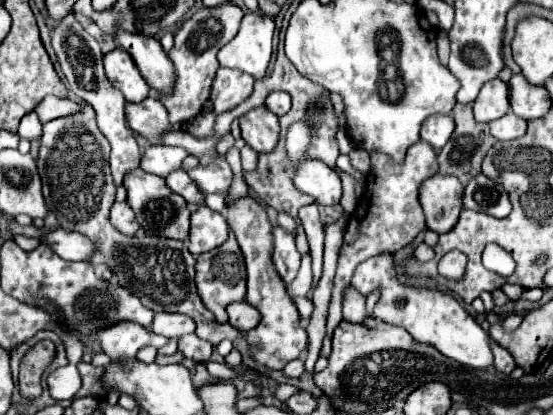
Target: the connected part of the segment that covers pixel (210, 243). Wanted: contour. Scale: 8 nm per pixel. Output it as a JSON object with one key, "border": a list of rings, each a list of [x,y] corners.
{"border":[[[199,206],[199,210],[191,216],[191,238],[189,252],[199,256],[213,248],[219,248],[227,240],[229,226],[225,218],[207,206]]]}

